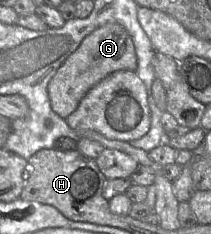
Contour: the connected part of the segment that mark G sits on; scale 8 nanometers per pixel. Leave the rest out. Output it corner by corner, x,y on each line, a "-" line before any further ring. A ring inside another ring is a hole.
106,23
86,36
79,47
64,61
48,83
52,110
66,119
78,107
86,93
101,80
117,71
136,71
137,55
133,39
124,26

